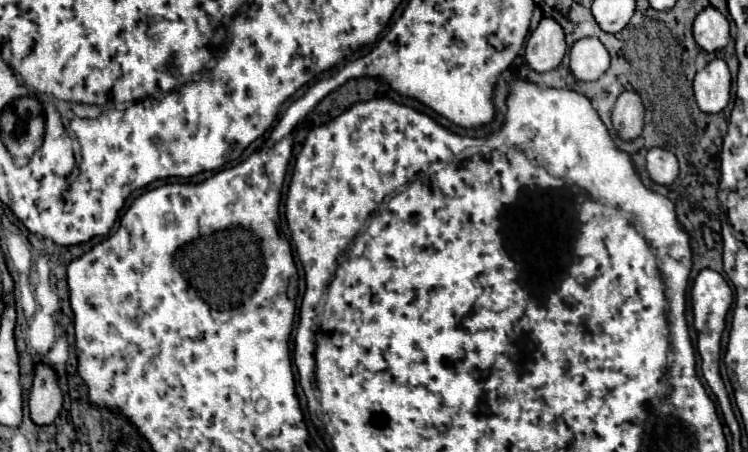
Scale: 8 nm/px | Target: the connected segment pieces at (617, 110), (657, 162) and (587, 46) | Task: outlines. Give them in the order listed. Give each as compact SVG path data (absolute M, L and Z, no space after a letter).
M622 92L612 110L612 124L622 140L634 140L642 134L644 106L636 92Z
M652 148L646 154L646 170L652 178L652 182L670 186L678 176L678 160L672 152L662 148Z
M582 38L570 48L570 72L576 80L598 80L610 66L610 54L598 38Z

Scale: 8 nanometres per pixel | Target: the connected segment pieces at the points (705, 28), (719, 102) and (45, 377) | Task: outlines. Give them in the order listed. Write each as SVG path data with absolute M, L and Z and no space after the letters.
M712 6L704 8L692 26L692 34L696 44L706 52L716 52L724 48L730 40L730 28L728 20Z
M714 58L694 76L694 96L700 110L708 114L722 112L730 102L730 84L732 76L726 62Z
M46 364L36 366L34 384L30 390L30 418L38 426L48 426L54 422L54 414L58 418L58 412L62 408L62 392L58 388L54 370Z

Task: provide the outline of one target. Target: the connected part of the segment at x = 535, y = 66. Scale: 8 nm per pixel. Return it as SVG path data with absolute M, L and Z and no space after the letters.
M544 18L526 42L526 64L534 72L550 72L562 62L564 54L566 42L562 26L552 18Z

